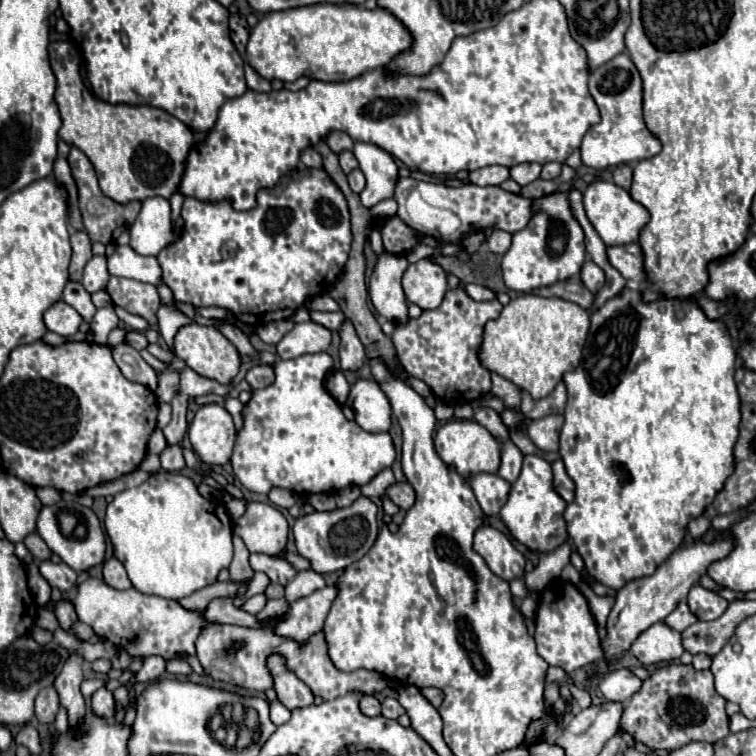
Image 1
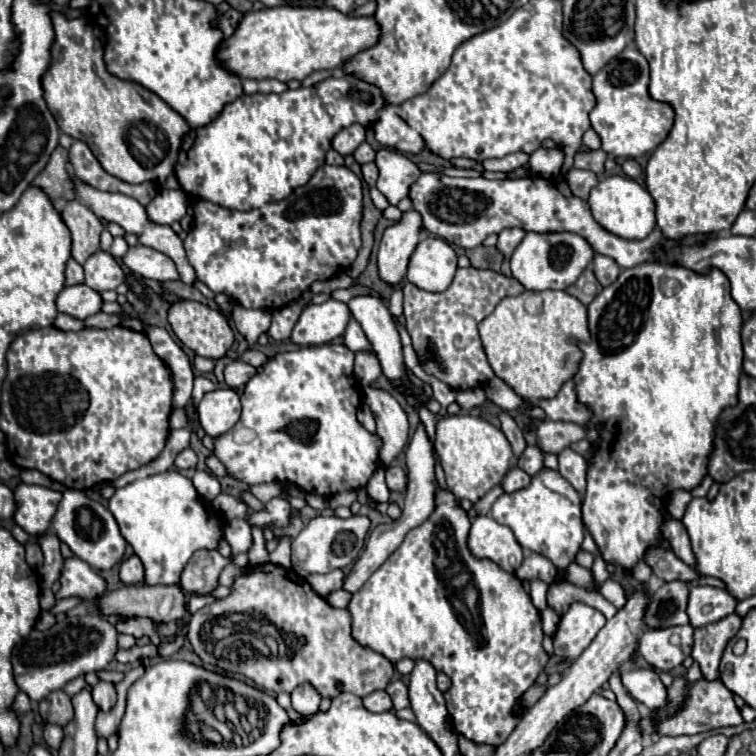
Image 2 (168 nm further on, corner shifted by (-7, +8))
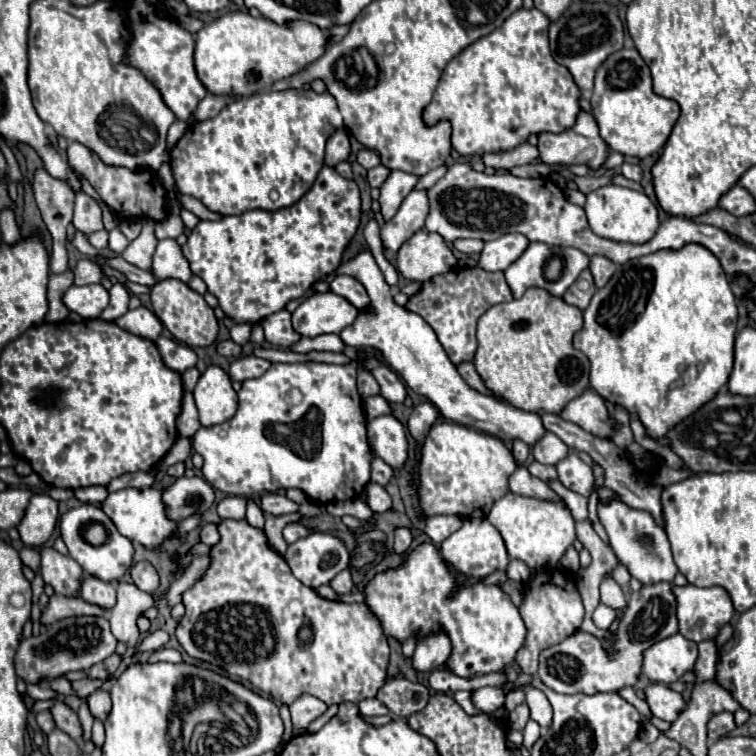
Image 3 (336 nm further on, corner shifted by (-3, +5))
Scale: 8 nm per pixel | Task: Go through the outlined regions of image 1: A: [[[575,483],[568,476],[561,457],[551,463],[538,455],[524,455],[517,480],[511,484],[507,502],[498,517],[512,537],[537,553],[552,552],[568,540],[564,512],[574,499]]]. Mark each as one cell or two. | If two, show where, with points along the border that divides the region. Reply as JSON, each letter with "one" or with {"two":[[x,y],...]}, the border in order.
{"A":{"two":[[552,463],[552,488],[568,504]]}}

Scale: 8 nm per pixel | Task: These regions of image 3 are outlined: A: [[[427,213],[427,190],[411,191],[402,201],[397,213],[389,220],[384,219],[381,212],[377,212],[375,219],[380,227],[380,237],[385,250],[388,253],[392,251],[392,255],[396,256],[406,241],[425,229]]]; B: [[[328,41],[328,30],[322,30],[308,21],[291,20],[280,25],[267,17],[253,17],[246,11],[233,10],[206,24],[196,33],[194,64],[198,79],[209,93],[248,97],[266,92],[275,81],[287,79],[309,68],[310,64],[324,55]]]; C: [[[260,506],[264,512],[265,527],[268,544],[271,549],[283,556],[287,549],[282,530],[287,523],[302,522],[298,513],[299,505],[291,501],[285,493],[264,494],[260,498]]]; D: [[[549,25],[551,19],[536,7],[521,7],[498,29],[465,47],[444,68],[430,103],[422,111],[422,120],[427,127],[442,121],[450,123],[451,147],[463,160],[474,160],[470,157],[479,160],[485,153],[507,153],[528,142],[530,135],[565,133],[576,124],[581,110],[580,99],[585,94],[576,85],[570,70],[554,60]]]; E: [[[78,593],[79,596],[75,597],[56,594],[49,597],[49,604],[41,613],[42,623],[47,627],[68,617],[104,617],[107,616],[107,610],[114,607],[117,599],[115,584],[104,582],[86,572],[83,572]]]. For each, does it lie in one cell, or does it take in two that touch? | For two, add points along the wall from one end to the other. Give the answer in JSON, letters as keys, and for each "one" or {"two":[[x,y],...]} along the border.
{"A":"one","B":"one","C":{"two":[[297,512],[279,515],[264,514]]},"D":"one","E":{"two":[[78,597],[101,605],[106,610]]}}

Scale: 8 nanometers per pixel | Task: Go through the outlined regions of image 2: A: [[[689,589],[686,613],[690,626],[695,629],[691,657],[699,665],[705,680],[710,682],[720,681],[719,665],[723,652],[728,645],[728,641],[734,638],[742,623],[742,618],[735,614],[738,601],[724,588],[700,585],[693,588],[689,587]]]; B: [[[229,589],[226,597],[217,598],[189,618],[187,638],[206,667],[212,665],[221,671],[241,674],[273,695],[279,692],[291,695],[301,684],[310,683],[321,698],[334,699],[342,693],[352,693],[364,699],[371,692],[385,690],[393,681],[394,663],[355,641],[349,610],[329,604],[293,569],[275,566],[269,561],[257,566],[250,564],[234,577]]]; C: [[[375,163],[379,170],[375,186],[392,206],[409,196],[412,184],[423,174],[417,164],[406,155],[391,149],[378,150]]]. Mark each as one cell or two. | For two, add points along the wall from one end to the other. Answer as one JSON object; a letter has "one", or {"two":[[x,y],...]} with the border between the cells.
{"A":{"two":[[734,613],[732,612],[717,621],[695,629]]},"B":"one","C":"one"}

